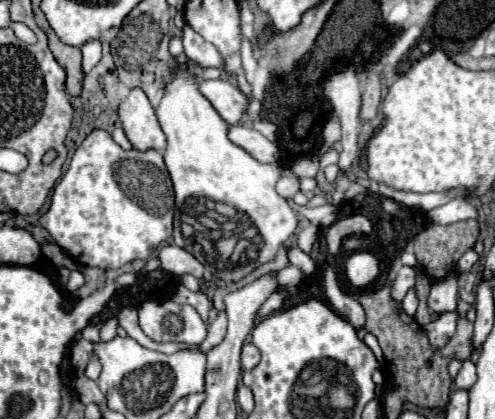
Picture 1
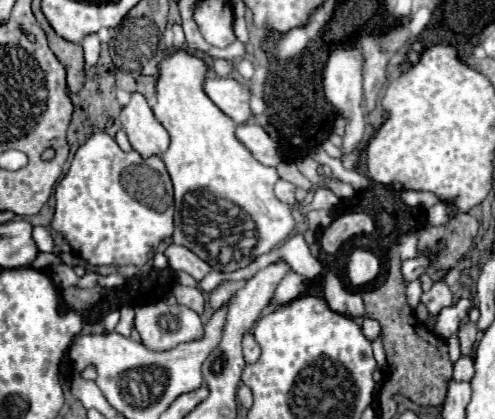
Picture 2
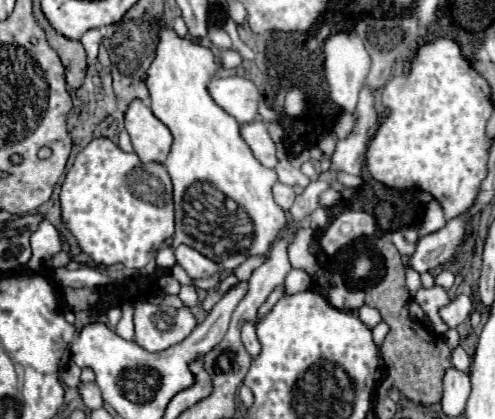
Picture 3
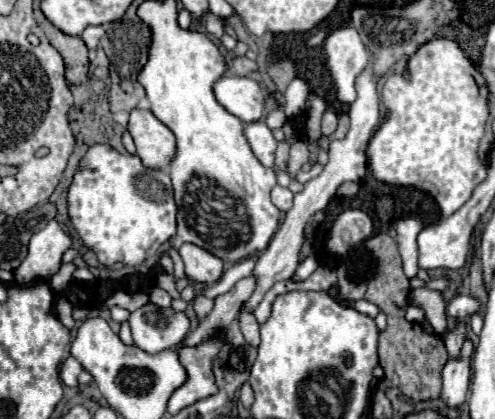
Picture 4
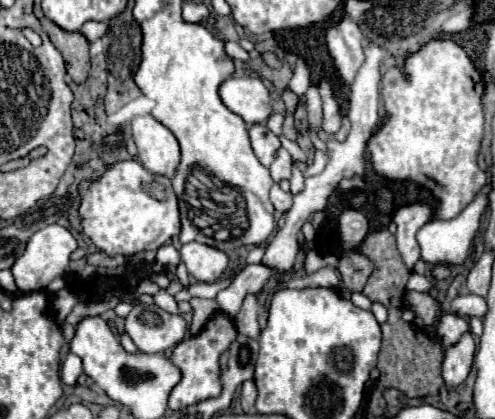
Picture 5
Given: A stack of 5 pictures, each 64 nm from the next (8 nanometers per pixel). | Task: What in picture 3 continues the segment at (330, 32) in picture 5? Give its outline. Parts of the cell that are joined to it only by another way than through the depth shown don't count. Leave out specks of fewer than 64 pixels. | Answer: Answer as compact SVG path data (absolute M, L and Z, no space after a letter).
M338 32L326 40L326 80L330 84L330 100L336 102L342 110L354 114L358 92L368 76L368 68L370 56L356 32Z

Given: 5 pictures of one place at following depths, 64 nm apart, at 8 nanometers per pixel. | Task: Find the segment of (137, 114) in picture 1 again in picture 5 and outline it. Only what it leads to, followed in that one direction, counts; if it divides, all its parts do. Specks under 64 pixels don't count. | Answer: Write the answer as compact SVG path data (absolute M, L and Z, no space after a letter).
M136 116L130 122L130 132L144 168L148 168L154 176L172 178L180 162L180 146L176 136L152 116Z

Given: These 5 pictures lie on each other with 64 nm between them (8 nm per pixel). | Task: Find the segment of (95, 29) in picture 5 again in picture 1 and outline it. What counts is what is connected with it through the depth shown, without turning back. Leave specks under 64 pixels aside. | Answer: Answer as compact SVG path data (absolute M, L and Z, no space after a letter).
M90 40L88 44L84 44L82 46L82 56L84 56L82 70L90 72L100 62L100 42L98 40Z

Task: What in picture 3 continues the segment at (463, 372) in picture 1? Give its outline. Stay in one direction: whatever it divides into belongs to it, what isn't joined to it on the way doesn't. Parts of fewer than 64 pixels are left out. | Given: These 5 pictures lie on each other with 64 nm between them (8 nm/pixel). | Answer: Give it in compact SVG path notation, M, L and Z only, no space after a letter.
M456 346L456 348L452 350L452 364L454 364L458 370L462 370L462 372L470 372L470 358L468 358L468 354L464 352L462 346Z

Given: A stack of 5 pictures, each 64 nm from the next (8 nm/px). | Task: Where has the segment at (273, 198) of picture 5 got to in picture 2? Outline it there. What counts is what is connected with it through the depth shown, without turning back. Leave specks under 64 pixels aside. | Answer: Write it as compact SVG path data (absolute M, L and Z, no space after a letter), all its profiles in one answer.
M278 180L276 182L276 186L274 186L274 192L276 192L276 198L278 200L282 200L284 204L294 204L296 202L296 198L294 198L294 184L290 184L290 182L286 182L286 180Z

